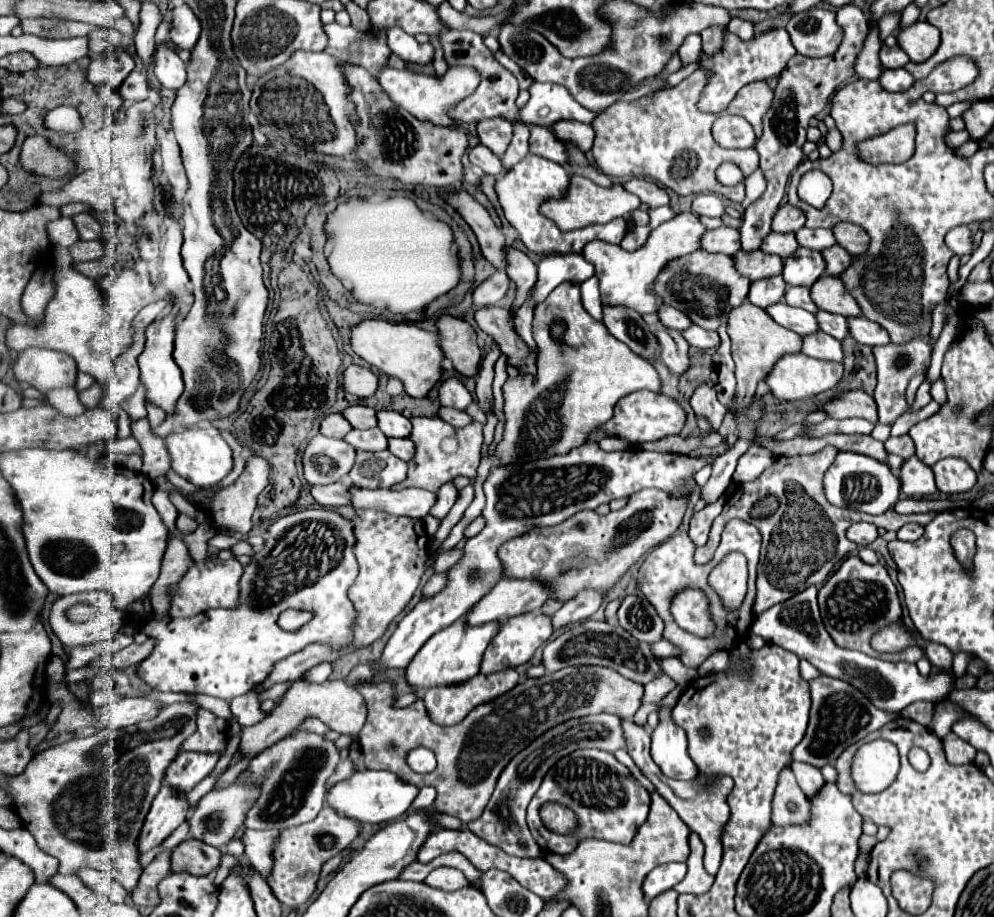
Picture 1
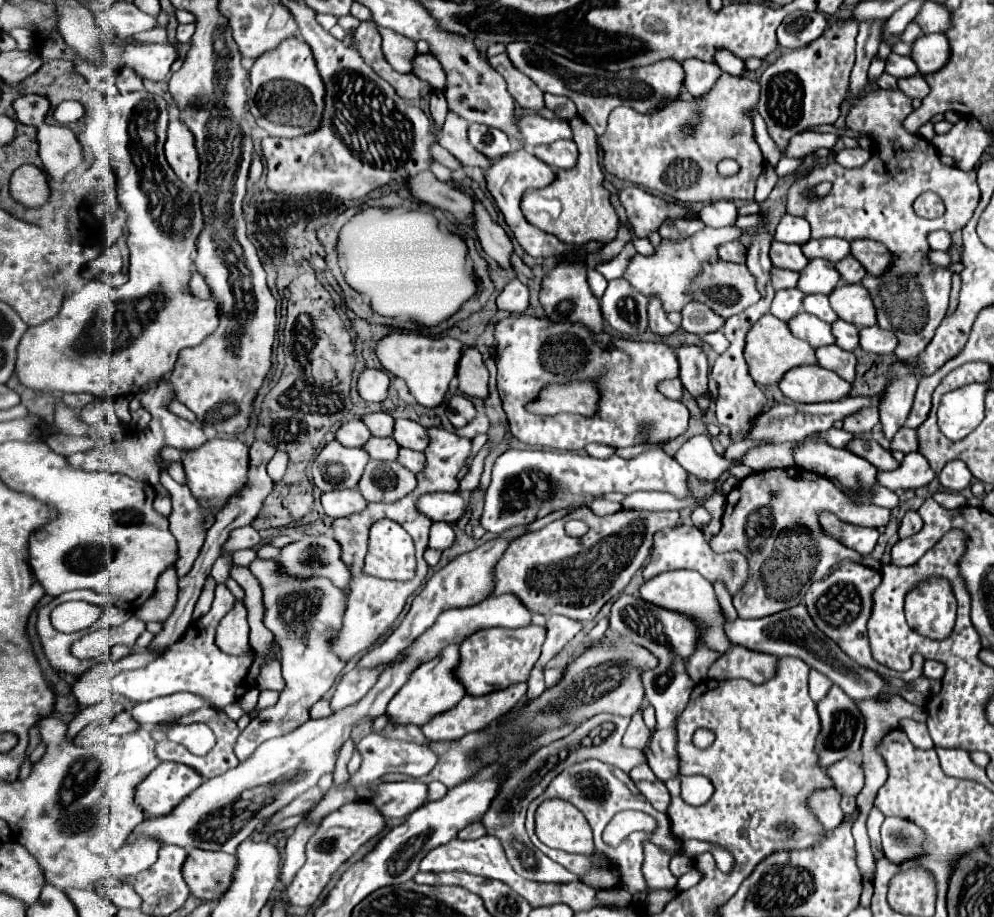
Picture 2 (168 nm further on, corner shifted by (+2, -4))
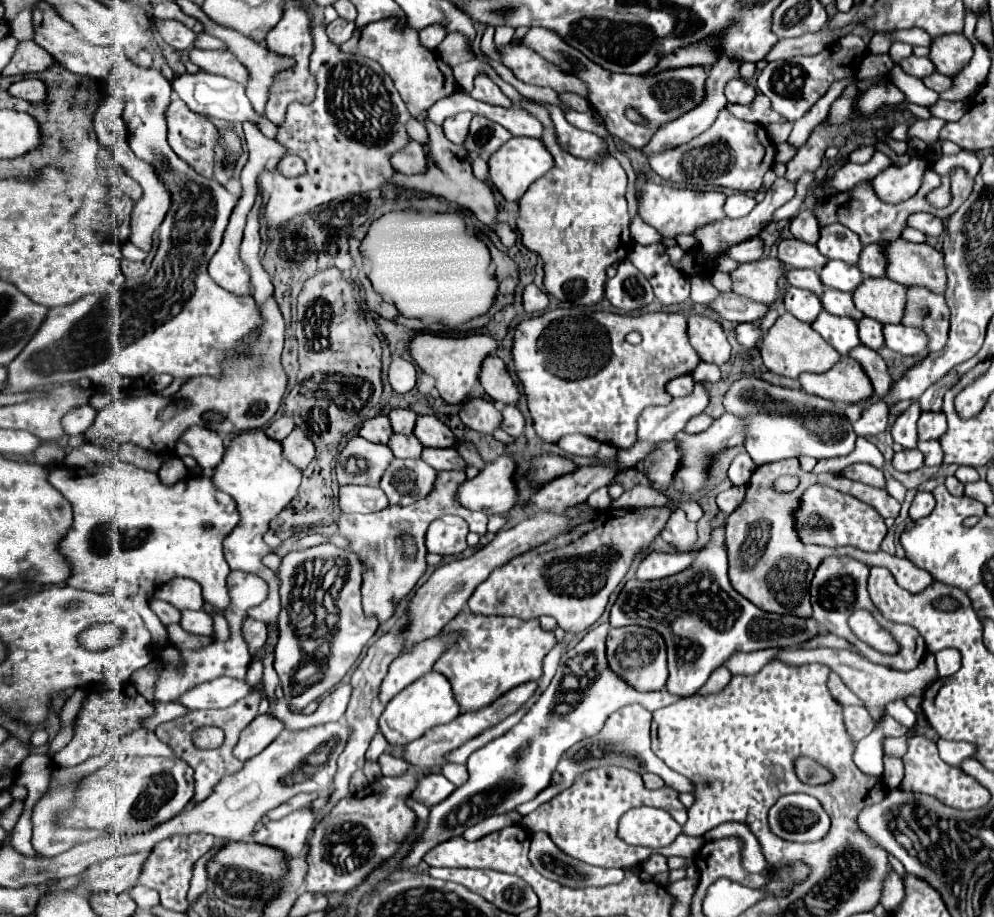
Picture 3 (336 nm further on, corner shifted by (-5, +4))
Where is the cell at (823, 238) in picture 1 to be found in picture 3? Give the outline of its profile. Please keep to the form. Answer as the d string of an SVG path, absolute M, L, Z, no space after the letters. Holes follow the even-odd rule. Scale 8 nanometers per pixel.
M829 224L821 228L821 238L817 242L817 248L821 250L821 254L825 254L825 258L857 264L863 246L859 236L853 234L847 226Z

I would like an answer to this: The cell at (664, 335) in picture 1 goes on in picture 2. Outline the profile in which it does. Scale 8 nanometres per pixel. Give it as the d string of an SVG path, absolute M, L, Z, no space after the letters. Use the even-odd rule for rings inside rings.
M650 298L650 306L648 306L648 328L658 334L658 336L668 336L672 332L678 330L678 326L674 326L668 318L666 312L662 310L662 302L660 298Z

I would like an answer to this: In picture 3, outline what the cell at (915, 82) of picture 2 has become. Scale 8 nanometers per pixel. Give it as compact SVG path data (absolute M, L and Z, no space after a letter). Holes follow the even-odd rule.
M933 72L933 74L929 74L929 76L923 78L923 84L925 84L927 88L935 90L935 92L943 92L943 90L947 90L947 88L951 86L951 78L945 76L945 74Z

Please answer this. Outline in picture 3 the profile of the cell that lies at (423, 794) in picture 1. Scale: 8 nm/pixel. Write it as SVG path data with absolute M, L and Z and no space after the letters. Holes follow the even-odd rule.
M445 764L443 766L443 776L455 784L455 786L461 786L467 782L467 770L463 764Z

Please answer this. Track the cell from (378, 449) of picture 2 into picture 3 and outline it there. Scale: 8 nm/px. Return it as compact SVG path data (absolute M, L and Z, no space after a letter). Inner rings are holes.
M391 434L387 446L397 458L419 458L421 456L421 442L413 434Z

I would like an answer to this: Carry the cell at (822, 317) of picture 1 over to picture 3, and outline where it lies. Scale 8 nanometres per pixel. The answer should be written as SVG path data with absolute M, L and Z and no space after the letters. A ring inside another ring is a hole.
M861 318L857 322L859 326L859 340L873 348L873 350L879 350L883 346L883 334L881 334L881 324L873 318Z

